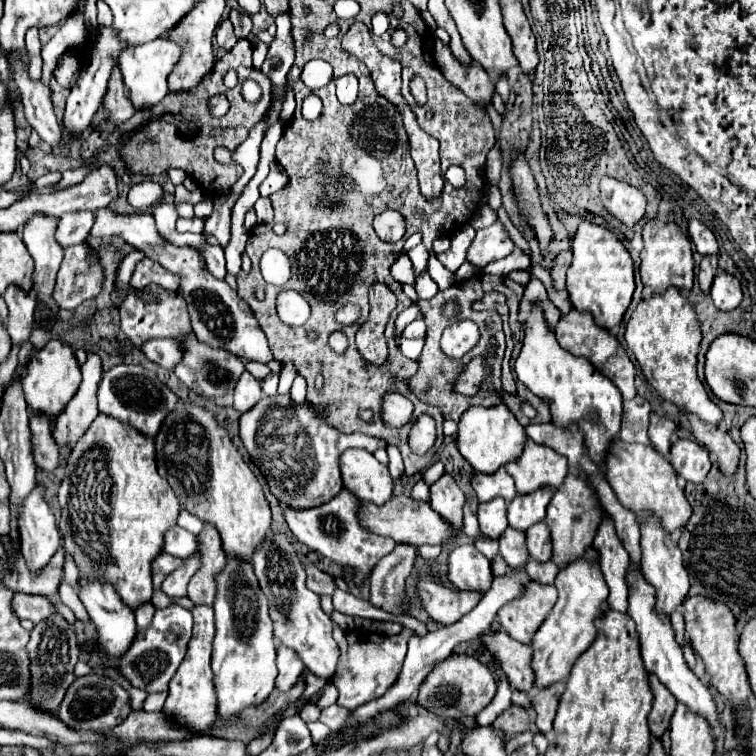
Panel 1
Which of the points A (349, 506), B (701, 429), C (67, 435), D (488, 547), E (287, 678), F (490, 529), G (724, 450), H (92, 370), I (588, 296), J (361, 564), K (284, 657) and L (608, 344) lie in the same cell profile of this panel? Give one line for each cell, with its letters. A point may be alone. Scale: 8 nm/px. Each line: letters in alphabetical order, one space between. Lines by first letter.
A J
B G
C H
D
E K
F
I
L

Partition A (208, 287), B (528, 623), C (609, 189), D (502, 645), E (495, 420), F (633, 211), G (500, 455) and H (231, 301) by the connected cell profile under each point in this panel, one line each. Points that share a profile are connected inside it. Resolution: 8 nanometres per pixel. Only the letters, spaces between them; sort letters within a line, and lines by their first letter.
A H
B
C F
D
E G

